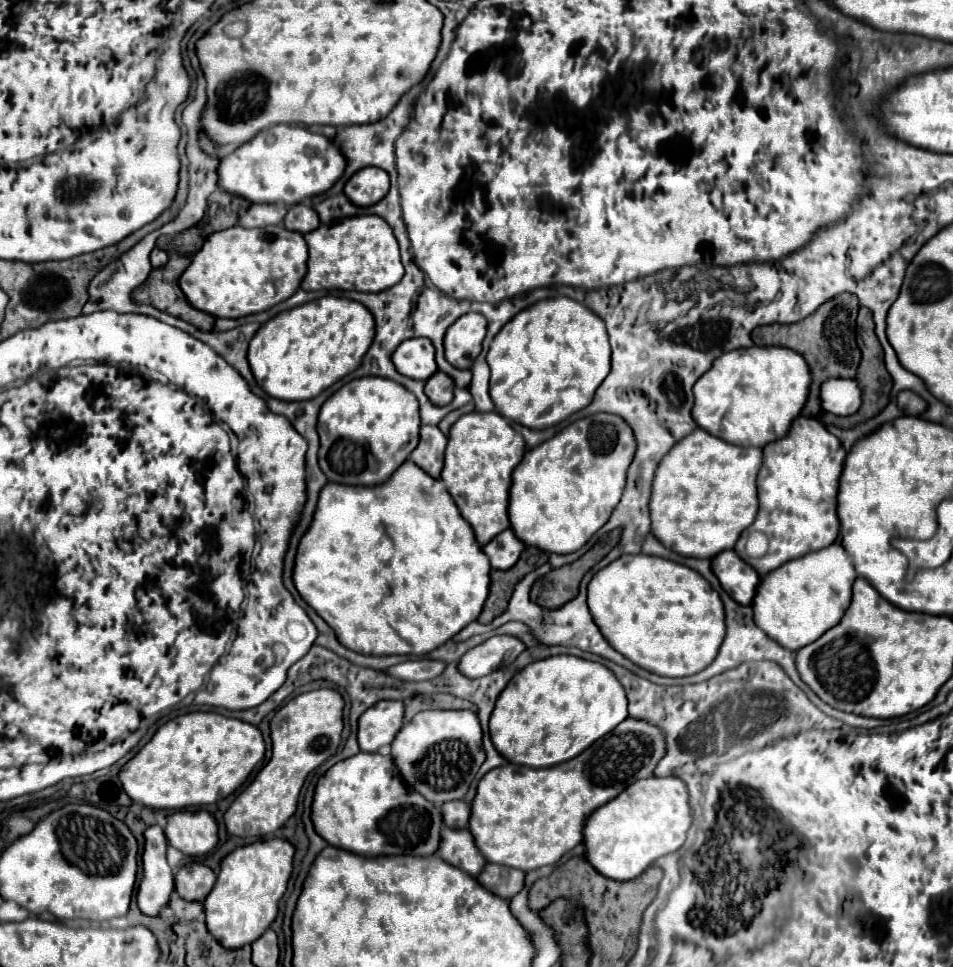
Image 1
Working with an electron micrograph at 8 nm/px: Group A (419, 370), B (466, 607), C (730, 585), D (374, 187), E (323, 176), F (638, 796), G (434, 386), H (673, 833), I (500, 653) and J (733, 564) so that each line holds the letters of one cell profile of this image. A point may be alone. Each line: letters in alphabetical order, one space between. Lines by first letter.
A
B
C J
D
E
F H
G
I

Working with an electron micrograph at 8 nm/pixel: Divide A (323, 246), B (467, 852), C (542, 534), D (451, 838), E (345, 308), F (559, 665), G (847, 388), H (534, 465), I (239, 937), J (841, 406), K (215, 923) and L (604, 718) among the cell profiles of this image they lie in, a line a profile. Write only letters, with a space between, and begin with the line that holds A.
A
B D
C H
E
F L
G J
I K

